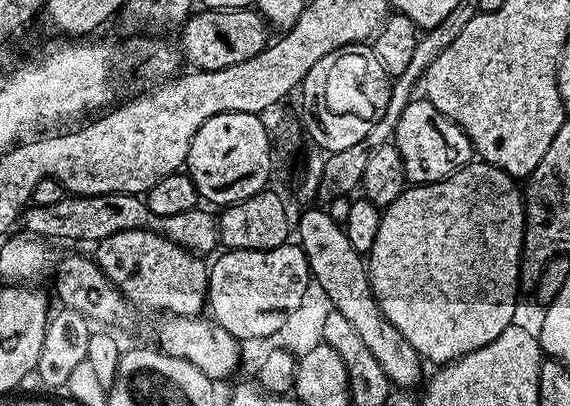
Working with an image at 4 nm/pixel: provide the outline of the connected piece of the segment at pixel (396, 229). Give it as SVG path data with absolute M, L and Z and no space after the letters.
M474 160L467 166L456 170L449 178L438 182L429 182L425 186L410 185L391 205L384 207L379 232L375 235L375 244L369 249L367 255L367 269L369 271L369 284L373 289L373 295L377 298L377 304L383 316L403 332L407 344L415 348L415 352L426 363L448 364L457 361L458 358L467 356L495 340L503 328L514 325L517 314L517 294L521 284L521 249L523 248L523 236L525 235L525 204L520 193L513 191L515 180L507 172L499 168L489 166L486 162Z

